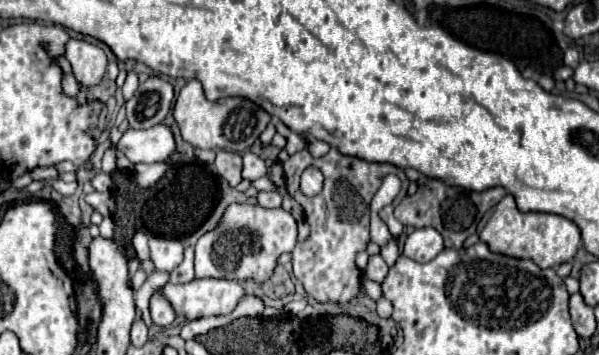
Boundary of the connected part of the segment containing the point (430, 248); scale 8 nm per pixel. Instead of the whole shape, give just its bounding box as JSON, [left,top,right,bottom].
[404,228,444,262]

